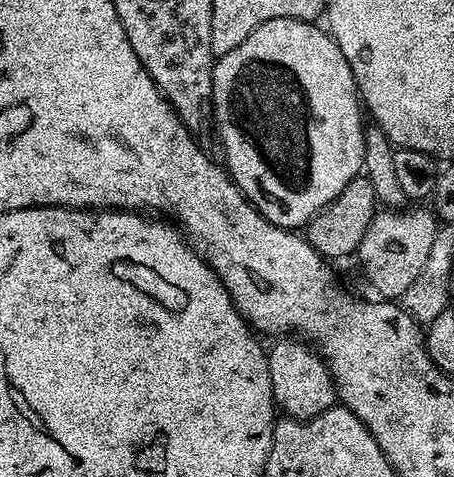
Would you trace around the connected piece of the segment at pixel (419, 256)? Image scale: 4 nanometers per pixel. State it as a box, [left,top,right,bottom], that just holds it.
[358,209,438,300]

